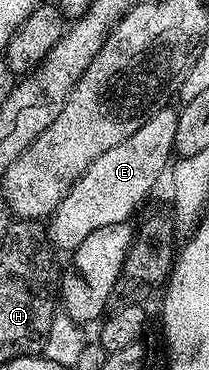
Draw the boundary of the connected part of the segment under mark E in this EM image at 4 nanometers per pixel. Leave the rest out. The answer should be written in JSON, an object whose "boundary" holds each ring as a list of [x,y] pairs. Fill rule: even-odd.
{"boundary":[[[170,105],[159,107],[148,121],[144,121],[144,125],[140,125],[140,129],[136,129],[136,133],[132,133],[132,137],[108,149],[108,153],[100,153],[100,157],[88,165],[72,189],[68,189],[64,201],[60,201],[53,215],[49,216],[50,241],[59,252],[73,253],[77,247],[84,245],[90,234],[96,233],[96,229],[124,223],[131,218],[130,213],[157,185],[158,178],[167,174],[176,141],[177,120],[175,108],[170,108]]]}

